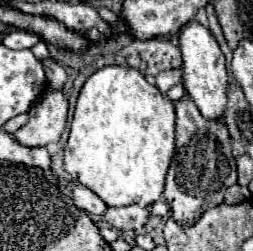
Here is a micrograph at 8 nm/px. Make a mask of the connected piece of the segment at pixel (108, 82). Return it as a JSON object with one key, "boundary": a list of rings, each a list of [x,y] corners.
{"boundary":[[[105,66],[83,84],[71,132],[65,146],[65,170],[83,186],[93,190],[107,206],[151,206],[163,194],[167,168],[175,156],[175,106],[149,84],[141,72],[123,66]]]}

